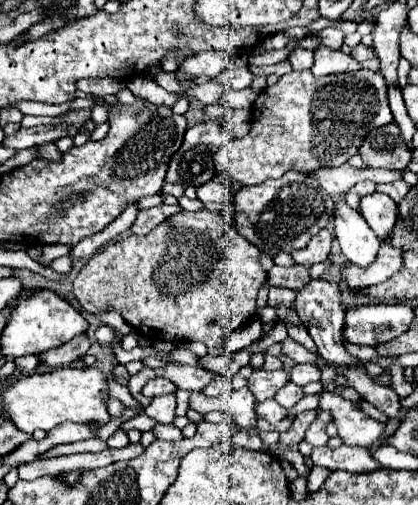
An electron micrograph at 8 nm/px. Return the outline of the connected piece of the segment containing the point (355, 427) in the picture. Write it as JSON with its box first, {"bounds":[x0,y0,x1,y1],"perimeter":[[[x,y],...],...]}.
{"bounds":[320,393,384,447],"perimeter":[[[324,393],[320,407],[332,413],[332,421],[338,427],[338,435],[346,445],[366,447],[376,445],[384,435],[384,425],[352,407],[352,401],[342,399],[338,393]]]}

